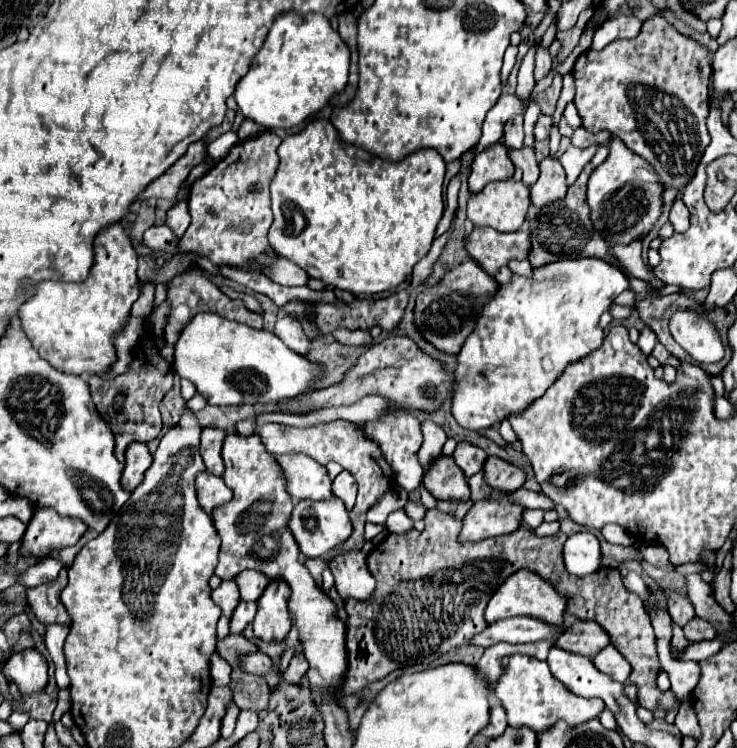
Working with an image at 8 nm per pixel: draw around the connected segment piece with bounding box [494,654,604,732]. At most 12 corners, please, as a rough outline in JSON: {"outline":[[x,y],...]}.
{"outline":[[510,656],[494,694],[512,728],[544,732],[598,718],[546,662]]}

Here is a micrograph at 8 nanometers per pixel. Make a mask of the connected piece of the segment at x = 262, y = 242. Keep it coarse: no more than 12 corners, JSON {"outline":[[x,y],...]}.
{"outline":[[282,138],[238,142],[190,186],[180,240],[214,264],[268,270],[268,186]]}

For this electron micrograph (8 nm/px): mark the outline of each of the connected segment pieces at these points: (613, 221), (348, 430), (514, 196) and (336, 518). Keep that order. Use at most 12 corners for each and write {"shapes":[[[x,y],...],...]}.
{"shapes":[[[620,138],[588,180],[608,244],[642,240],[662,212],[654,168]],[[356,422],[258,430],[272,454],[338,462],[358,482],[350,514],[394,486],[392,466]],[[490,182],[468,200],[478,228],[516,232],[524,222],[528,186]],[[300,500],[290,530],[308,558],[352,534],[342,500]]]}

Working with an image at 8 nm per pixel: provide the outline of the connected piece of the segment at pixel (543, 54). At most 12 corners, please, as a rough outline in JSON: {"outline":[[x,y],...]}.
{"outline":[[538,48],[534,78],[542,80],[552,70],[548,50]]}

